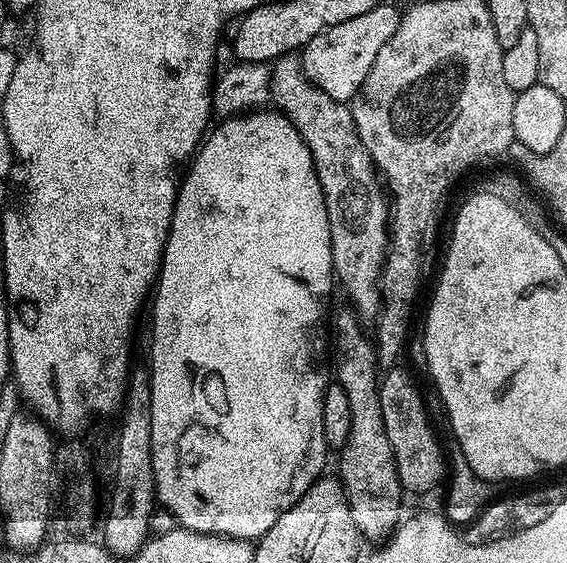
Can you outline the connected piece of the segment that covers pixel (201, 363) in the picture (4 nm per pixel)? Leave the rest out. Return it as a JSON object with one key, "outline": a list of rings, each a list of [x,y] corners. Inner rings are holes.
{"outline":[[[252,110],[241,116],[232,116],[216,123],[214,127],[206,133],[205,139],[200,143],[193,159],[190,161],[189,169],[191,173],[182,177],[179,185],[179,195],[175,197],[175,209],[171,219],[171,228],[167,232],[167,244],[163,247],[163,263],[159,266],[157,283],[153,288],[153,300],[155,296],[155,309],[151,312],[151,421],[153,422],[153,438],[151,439],[151,461],[153,462],[153,478],[155,479],[155,495],[158,503],[162,507],[168,508],[175,515],[175,523],[178,527],[187,528],[190,532],[200,532],[206,536],[228,536],[234,540],[246,540],[248,542],[258,541],[259,537],[264,536],[281,518],[285,510],[289,510],[302,498],[311,488],[316,480],[324,475],[323,463],[327,460],[329,449],[325,442],[323,433],[323,423],[321,422],[321,410],[323,409],[323,395],[327,389],[327,384],[323,376],[319,373],[319,368],[315,365],[315,356],[311,353],[311,331],[315,328],[315,323],[319,320],[319,315],[323,312],[323,303],[327,300],[327,295],[333,288],[333,269],[331,267],[331,227],[327,217],[327,207],[325,198],[321,190],[321,182],[315,173],[315,163],[293,122],[278,110]]]}

